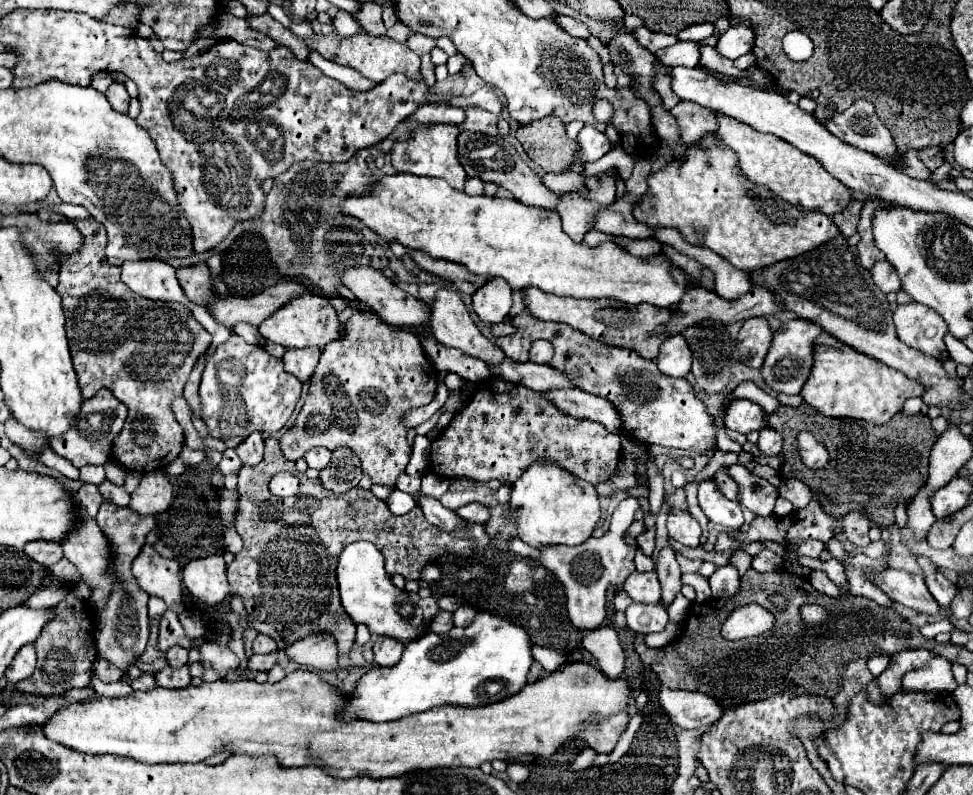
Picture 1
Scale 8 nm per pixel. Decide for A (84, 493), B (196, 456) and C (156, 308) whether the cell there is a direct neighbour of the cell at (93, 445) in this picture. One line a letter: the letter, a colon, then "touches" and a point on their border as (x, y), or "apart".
A: apart
B: apart
C: touches (123, 404)

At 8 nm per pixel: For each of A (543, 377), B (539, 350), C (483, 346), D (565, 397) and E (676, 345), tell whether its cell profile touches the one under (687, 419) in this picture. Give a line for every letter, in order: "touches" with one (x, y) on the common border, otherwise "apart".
A: touches (564, 373)
B: touches (544, 339)
C: touches (502, 350)
D: touches (605, 398)
E: touches (665, 374)

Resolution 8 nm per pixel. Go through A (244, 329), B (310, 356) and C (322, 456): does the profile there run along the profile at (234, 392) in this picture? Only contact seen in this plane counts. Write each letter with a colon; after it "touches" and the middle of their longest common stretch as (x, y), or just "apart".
A: touches (246, 341)
B: touches (291, 373)
C: apart

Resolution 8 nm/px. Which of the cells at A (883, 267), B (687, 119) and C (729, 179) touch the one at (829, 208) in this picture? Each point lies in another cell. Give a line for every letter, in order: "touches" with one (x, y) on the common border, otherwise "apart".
A: apart
B: touches (715, 122)
C: touches (736, 157)

